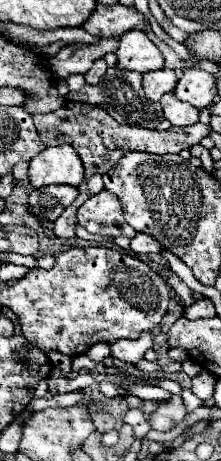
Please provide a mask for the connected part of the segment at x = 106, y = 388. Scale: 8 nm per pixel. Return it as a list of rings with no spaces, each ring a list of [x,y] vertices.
[[[101,382],[99,384],[100,391],[108,398],[114,398],[117,396],[126,396],[127,392],[123,388],[120,388],[109,382]]]

